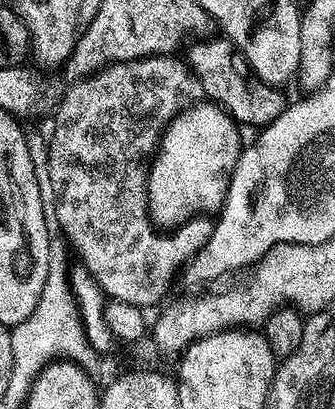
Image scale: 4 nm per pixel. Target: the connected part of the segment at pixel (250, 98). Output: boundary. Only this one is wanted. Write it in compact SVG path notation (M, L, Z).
M213 36L208 40L192 41L187 48L186 65L195 75L204 95L214 105L222 106L236 123L262 128L277 120L277 116L281 116L281 112L285 109L284 91L259 81L230 40L222 36Z

